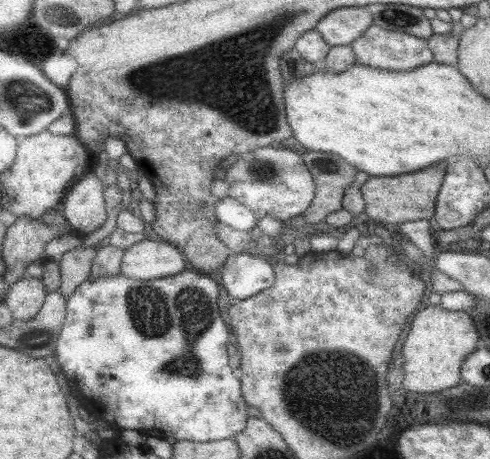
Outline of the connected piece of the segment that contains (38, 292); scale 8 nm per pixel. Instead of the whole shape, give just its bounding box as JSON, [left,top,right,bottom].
[5,276,48,321]

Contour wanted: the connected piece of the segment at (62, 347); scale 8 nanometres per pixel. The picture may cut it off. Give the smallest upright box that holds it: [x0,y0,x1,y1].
[57,270,248,442]

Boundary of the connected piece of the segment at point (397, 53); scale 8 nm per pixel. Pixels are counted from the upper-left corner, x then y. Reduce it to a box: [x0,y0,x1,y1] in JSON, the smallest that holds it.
[349,25,434,72]

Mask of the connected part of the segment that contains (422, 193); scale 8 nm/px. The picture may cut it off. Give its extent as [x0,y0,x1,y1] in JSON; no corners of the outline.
[361,161,447,224]

